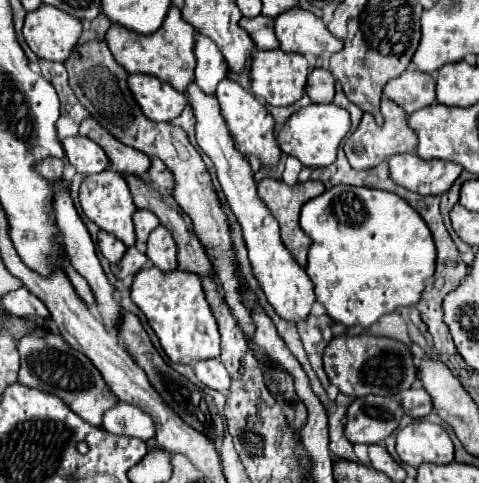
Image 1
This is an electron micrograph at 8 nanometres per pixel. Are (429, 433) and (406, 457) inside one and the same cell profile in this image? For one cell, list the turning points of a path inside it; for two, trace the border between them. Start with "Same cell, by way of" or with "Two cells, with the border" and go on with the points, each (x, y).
Same cell, by way of (425, 429)

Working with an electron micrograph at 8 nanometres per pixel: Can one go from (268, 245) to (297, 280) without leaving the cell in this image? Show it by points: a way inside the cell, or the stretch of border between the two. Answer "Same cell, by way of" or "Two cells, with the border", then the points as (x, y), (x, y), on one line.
Same cell, by way of (278, 251), (278, 268)

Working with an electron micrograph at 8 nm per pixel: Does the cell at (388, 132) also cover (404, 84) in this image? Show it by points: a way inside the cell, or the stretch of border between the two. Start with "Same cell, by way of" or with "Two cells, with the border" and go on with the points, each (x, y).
Two cells, with the border (383, 95), (386, 95), (390, 100), (396, 102), (396, 104), (398, 104), (400, 108), (404, 109), (404, 112), (406, 112), (407, 115)

